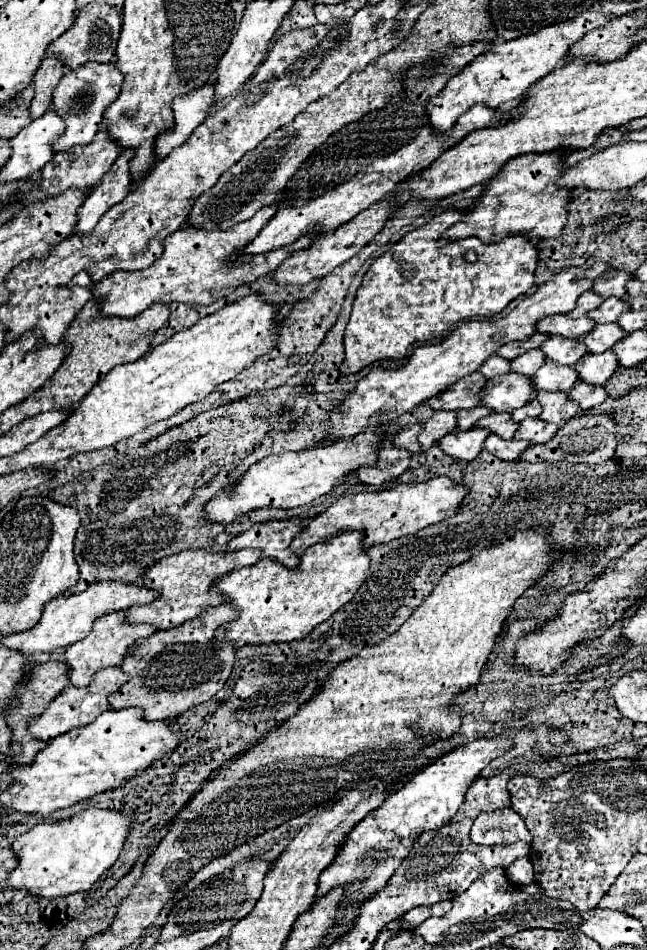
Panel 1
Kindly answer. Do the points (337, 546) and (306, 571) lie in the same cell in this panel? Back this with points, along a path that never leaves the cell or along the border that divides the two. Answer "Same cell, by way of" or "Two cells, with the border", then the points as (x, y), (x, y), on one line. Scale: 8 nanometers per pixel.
Same cell, by way of (307, 563)

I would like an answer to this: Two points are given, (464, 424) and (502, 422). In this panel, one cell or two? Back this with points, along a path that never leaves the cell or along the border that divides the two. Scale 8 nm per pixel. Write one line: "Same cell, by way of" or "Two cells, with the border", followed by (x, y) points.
Two cells, with the border (474, 427), (474, 425), (481, 418), (484, 418), (485, 416), (488, 416), (489, 414), (492, 414), (494, 412)

